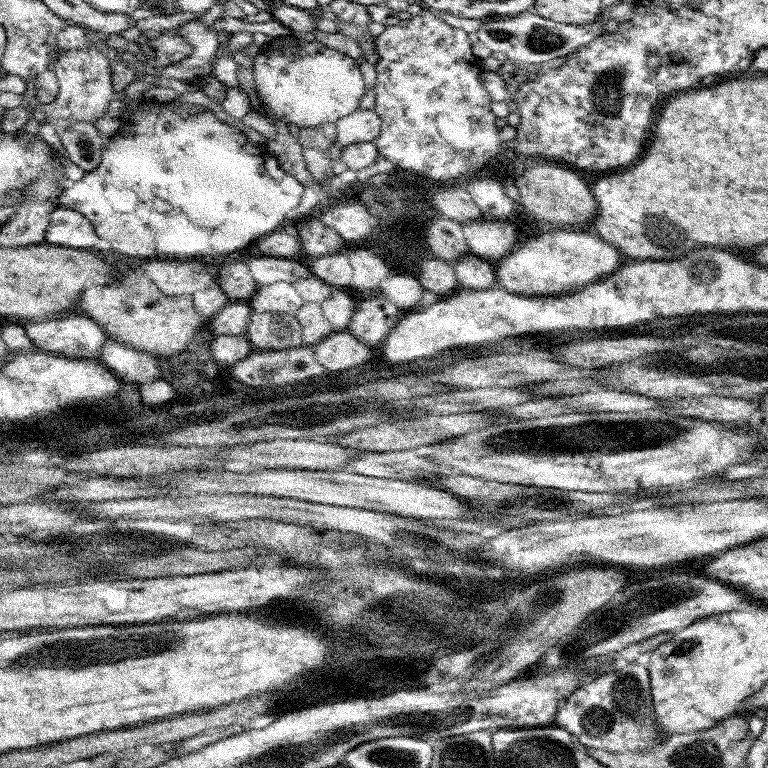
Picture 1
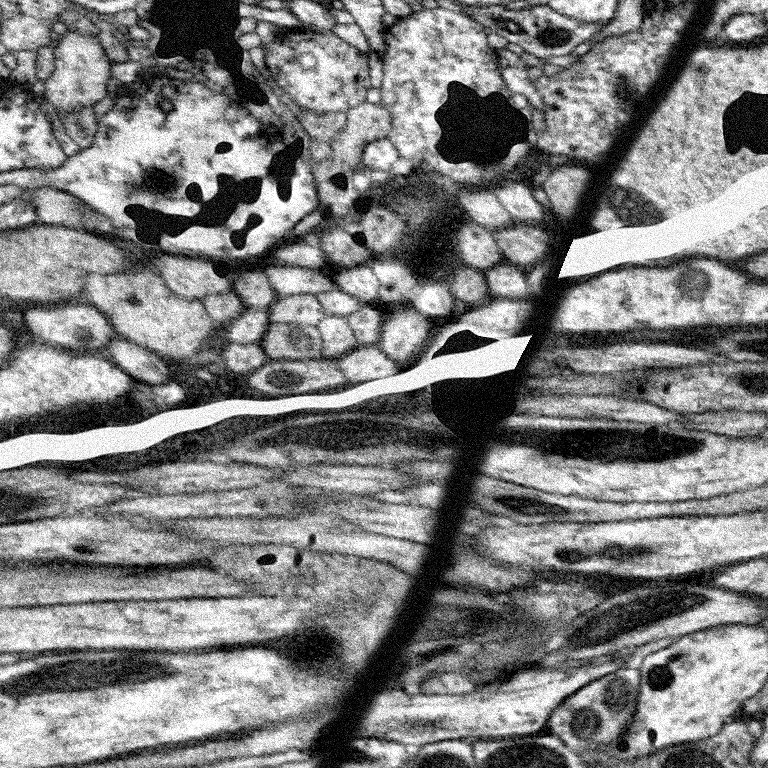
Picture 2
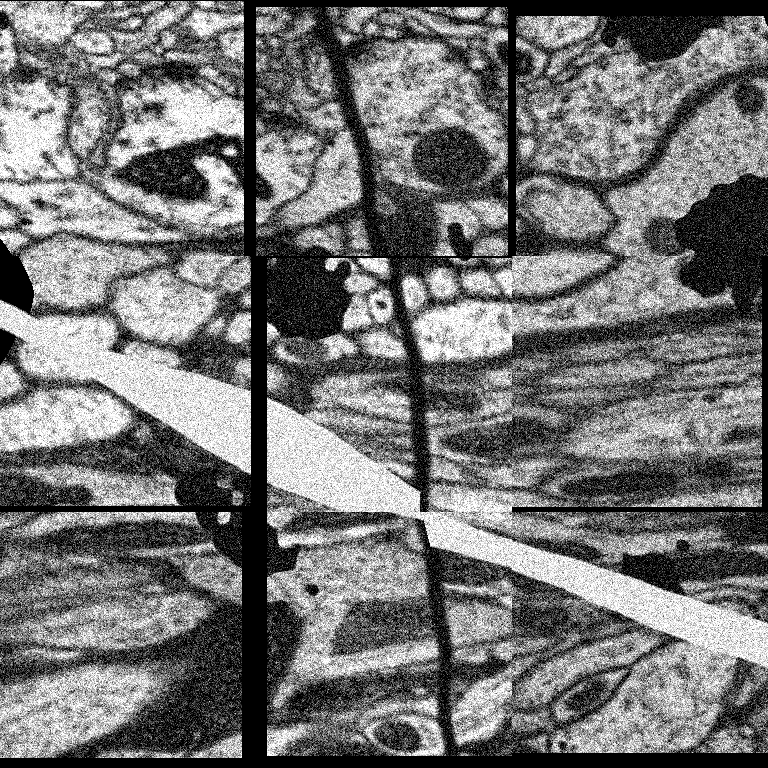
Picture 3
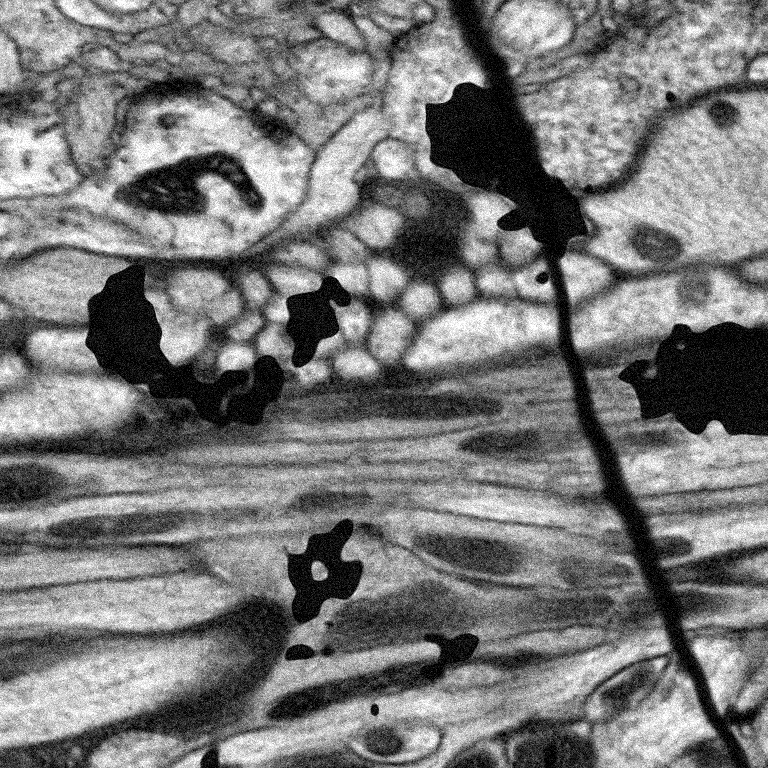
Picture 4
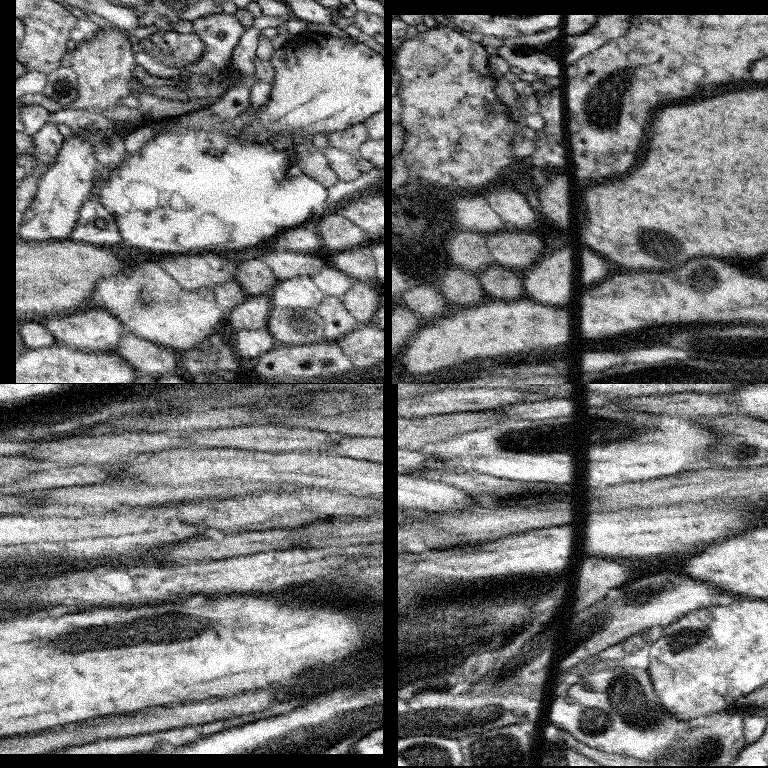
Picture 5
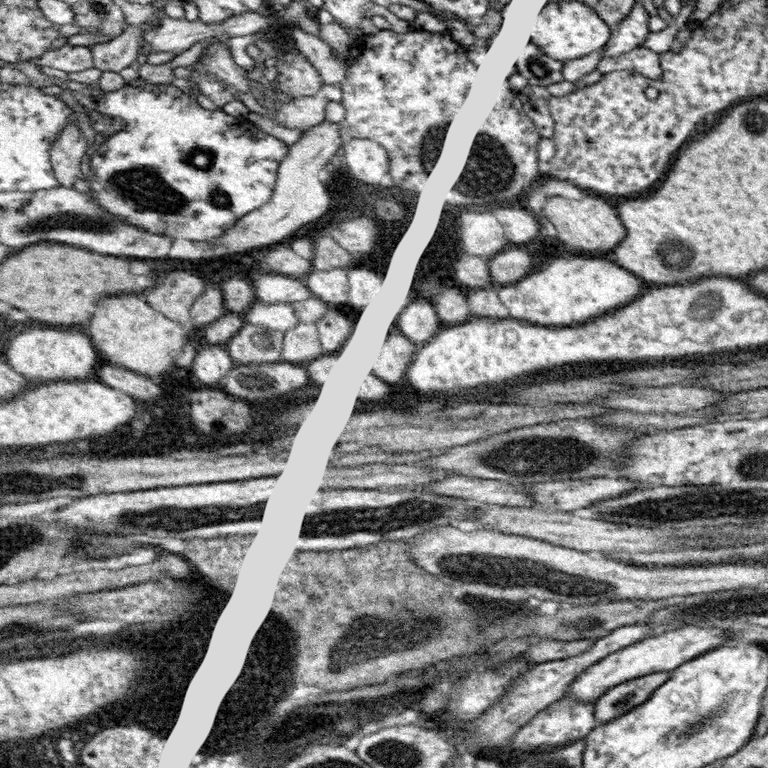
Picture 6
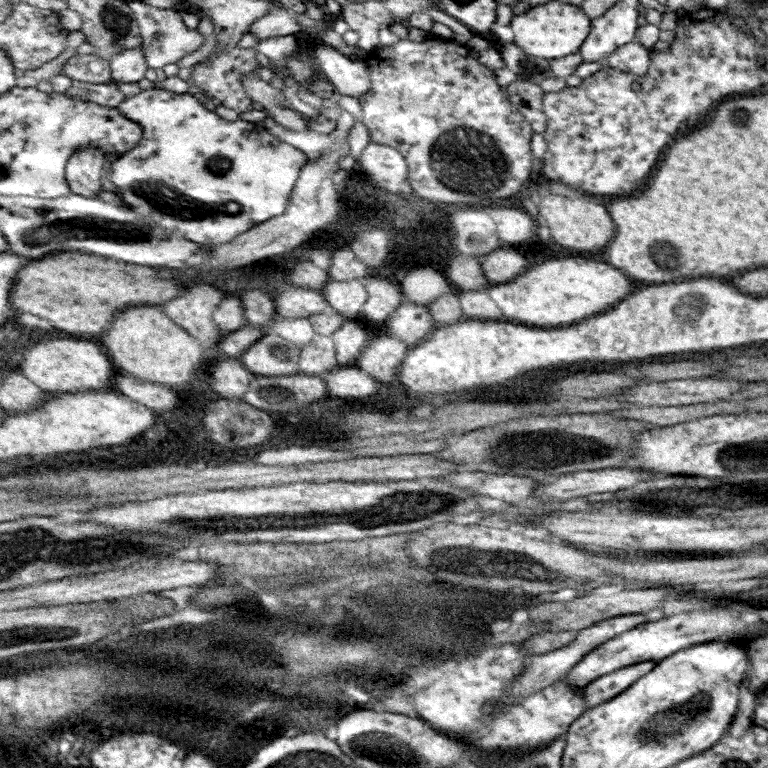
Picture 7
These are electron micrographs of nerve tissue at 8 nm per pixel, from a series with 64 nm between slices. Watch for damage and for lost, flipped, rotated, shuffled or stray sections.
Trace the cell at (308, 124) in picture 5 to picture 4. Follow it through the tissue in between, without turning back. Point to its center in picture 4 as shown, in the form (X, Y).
(333, 75)

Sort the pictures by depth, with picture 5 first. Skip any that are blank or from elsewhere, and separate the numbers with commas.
5, 1, 2, 4, 3, 6, 7

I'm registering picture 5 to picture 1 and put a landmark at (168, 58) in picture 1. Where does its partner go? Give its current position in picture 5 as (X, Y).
(189, 57)

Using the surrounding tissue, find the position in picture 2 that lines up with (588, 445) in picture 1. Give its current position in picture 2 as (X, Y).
(569, 449)

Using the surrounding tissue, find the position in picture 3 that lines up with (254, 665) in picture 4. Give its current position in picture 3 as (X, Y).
(271, 661)

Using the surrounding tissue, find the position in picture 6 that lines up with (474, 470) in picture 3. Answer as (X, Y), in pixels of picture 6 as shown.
(492, 485)

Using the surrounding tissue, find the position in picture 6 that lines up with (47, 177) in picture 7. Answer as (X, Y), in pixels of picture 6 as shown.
(31, 170)

